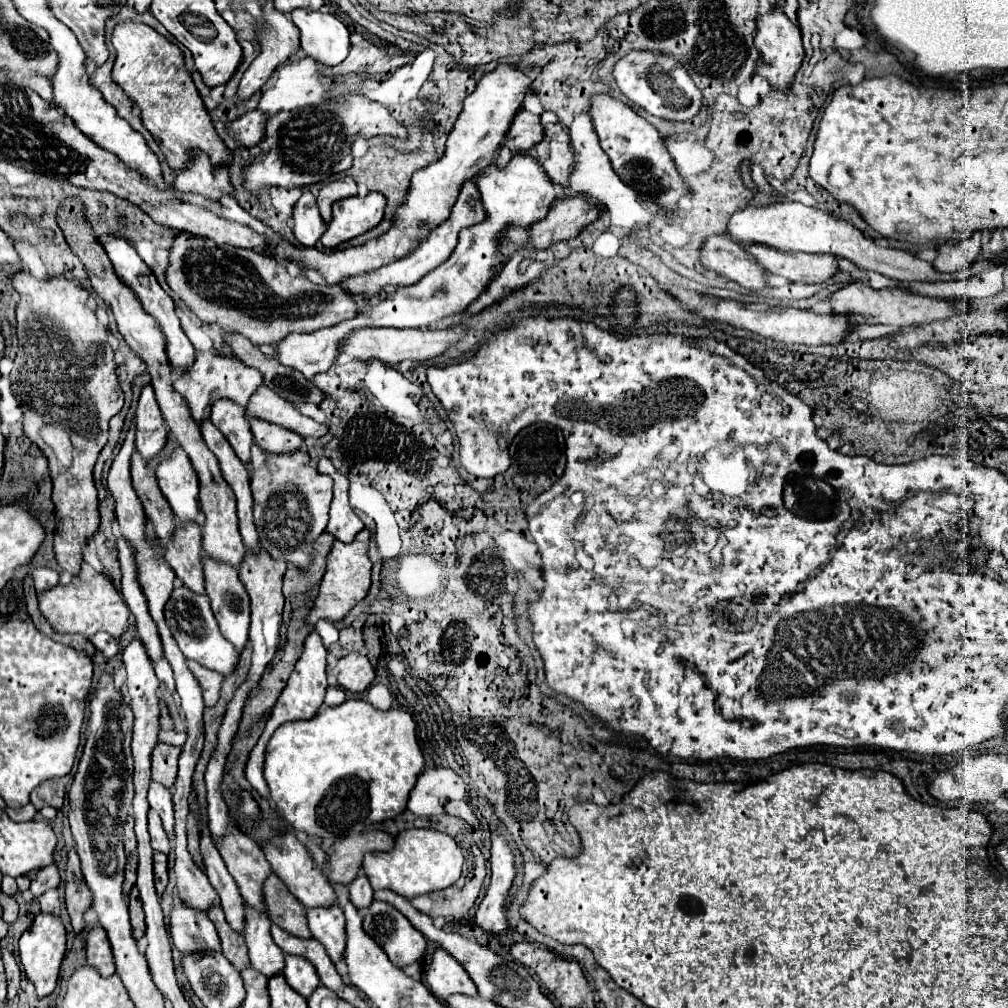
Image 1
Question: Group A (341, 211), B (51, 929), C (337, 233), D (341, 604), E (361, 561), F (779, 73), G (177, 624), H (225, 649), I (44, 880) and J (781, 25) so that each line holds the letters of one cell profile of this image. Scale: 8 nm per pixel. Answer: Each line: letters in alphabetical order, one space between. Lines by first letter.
A C
B
D E
F J
G H
I

